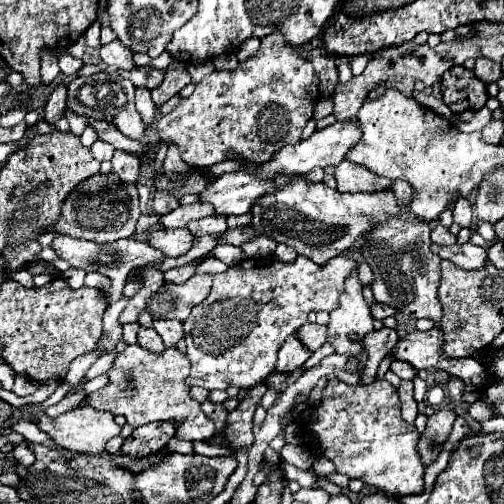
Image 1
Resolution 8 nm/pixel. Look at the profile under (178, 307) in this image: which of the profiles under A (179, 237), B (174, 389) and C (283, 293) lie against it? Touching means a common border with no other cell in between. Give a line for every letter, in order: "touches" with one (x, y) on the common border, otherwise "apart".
A: apart
B: apart
C: touches (202, 300)

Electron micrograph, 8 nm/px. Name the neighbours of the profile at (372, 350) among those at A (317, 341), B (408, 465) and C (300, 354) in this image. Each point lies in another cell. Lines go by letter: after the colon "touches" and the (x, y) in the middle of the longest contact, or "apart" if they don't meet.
A: apart
B: touches (369, 383)
C: apart

